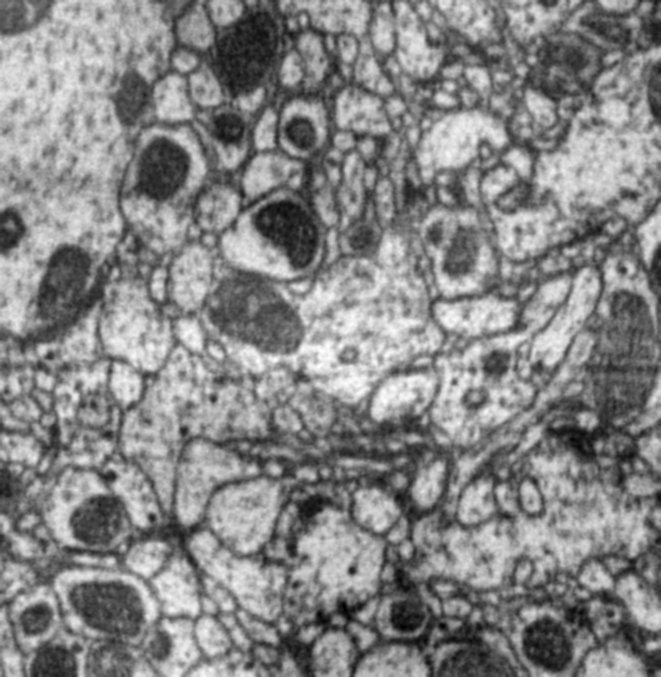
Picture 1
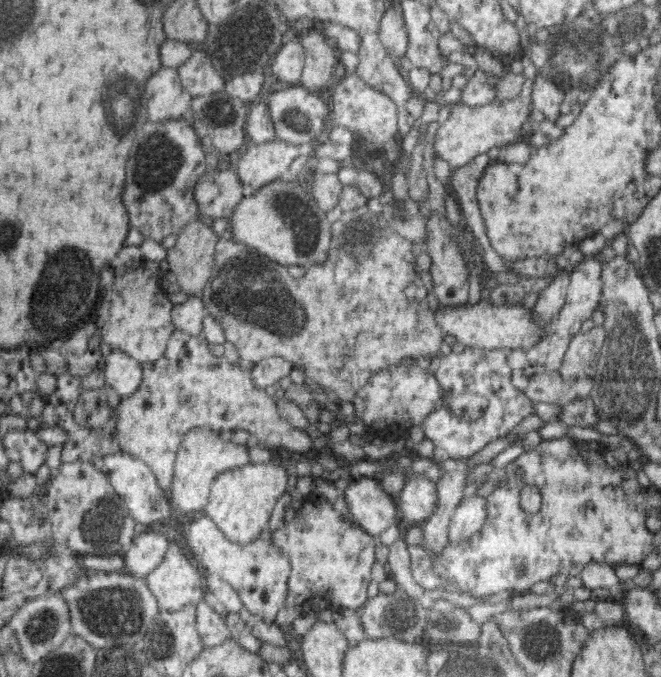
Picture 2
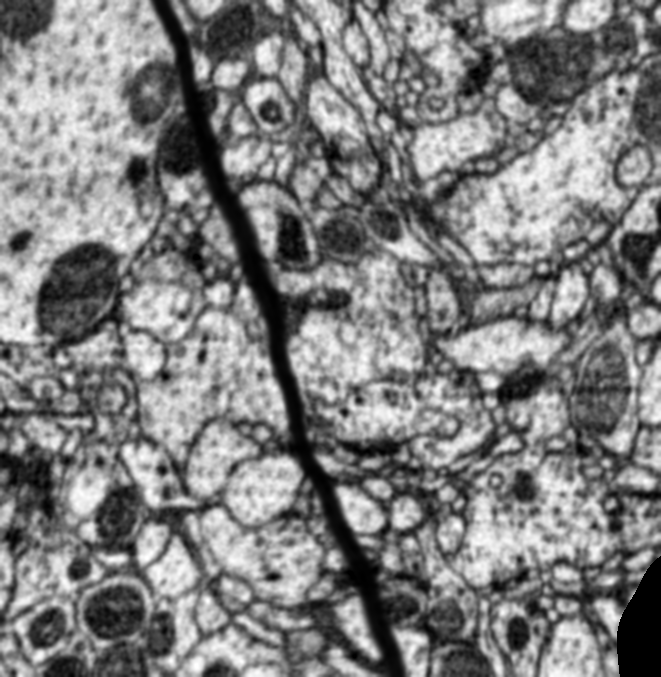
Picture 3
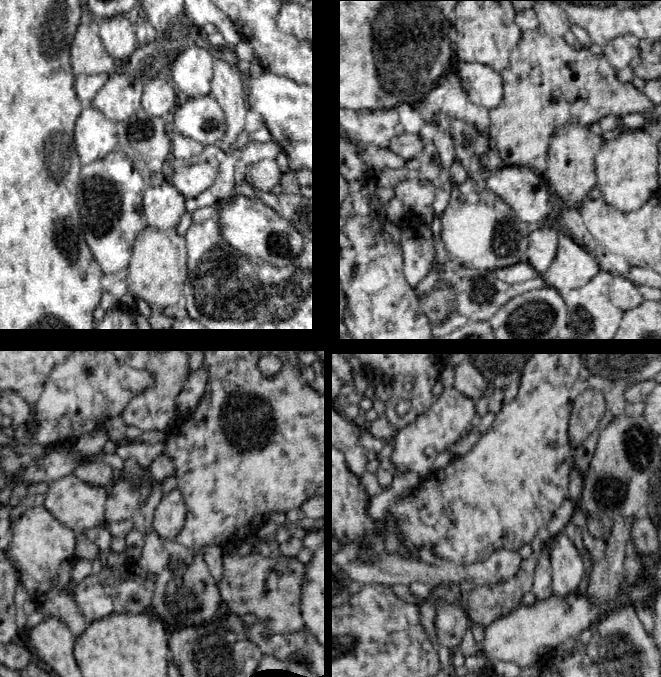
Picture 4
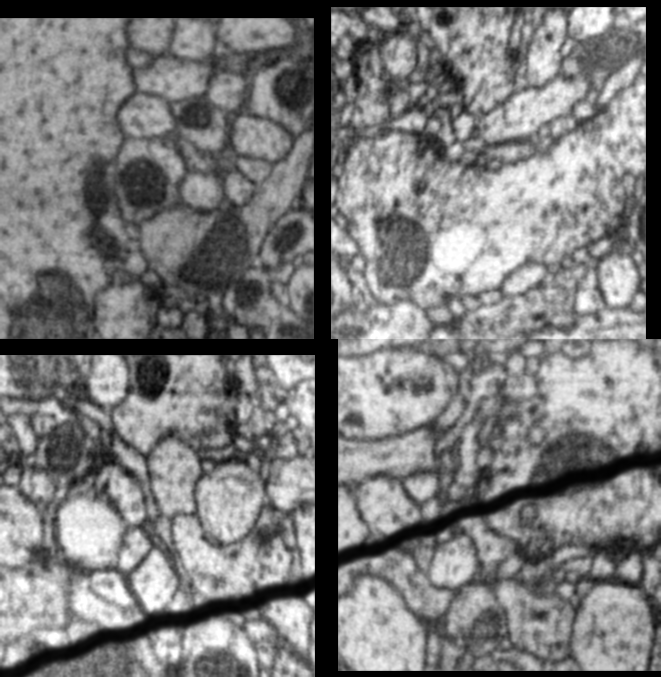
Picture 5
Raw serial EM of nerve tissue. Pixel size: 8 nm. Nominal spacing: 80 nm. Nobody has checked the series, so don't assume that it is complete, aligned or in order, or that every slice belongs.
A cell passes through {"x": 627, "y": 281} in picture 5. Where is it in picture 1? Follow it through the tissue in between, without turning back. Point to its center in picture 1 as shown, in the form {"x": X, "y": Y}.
{"x": 549, "y": 348}

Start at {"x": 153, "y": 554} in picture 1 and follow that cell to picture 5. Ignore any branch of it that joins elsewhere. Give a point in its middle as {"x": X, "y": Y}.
{"x": 136, "y": 544}

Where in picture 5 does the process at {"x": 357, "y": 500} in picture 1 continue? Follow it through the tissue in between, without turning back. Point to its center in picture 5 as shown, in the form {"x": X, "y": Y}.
{"x": 391, "y": 516}

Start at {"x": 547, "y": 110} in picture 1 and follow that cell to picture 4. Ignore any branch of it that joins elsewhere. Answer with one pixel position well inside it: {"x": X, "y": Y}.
{"x": 468, "y": 380}

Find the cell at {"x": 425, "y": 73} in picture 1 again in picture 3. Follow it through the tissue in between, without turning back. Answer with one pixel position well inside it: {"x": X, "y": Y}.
{"x": 379, "y": 51}

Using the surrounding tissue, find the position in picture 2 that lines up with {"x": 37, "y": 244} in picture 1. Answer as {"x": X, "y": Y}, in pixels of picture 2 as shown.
{"x": 35, "y": 246}

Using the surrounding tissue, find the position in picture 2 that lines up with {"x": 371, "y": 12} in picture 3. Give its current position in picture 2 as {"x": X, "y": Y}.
{"x": 414, "y": 0}

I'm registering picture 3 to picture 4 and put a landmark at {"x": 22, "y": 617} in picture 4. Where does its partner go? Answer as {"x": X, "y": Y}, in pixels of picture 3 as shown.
{"x": 326, "y": 585}

